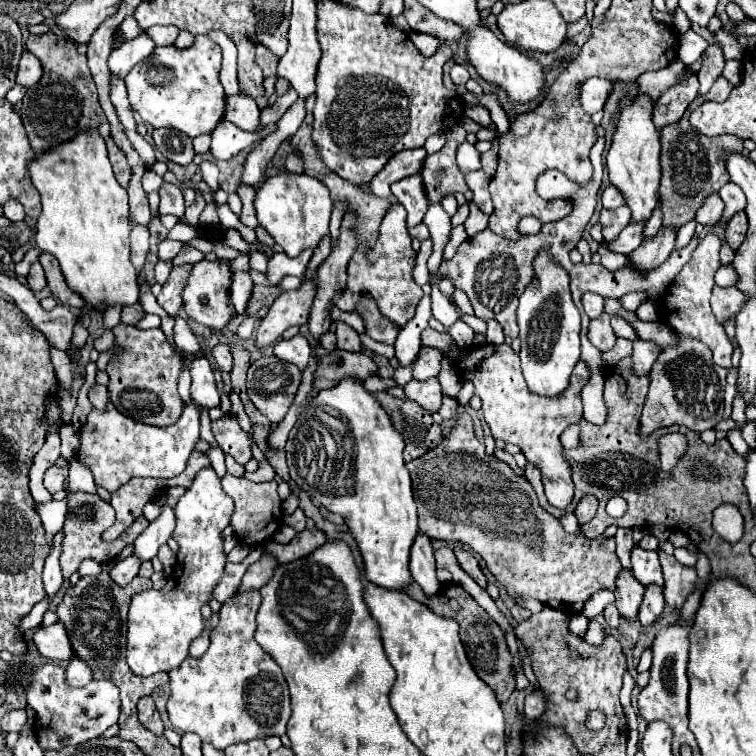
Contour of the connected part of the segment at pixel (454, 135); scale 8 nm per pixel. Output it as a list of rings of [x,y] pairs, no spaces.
[[[455,124],[455,128],[447,130],[447,144],[443,146],[441,152],[427,156],[421,176],[425,180],[425,190],[429,196],[429,202],[439,202],[443,194],[453,194],[461,190],[467,198],[471,198],[471,190],[465,184],[465,176],[457,166],[455,152],[457,146],[465,142],[465,128],[461,124]]]

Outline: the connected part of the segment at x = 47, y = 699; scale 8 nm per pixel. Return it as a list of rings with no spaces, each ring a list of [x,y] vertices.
[[[45,662],[33,670],[27,686],[27,704],[37,714],[35,734],[43,750],[61,750],[101,736],[119,718],[119,688],[109,680],[93,680],[85,688],[73,688],[65,680],[65,666]]]

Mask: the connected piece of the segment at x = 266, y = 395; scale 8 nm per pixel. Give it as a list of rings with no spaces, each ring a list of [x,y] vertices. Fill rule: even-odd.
[[[263,354],[263,358],[253,362],[247,372],[247,394],[249,394],[251,402],[255,404],[255,408],[263,416],[267,416],[267,420],[271,424],[279,424],[283,420],[289,406],[293,404],[299,384],[301,384],[301,370],[295,364],[283,362],[273,354]]]

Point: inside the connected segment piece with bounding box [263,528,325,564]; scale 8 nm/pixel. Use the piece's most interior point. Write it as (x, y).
(305, 542)

